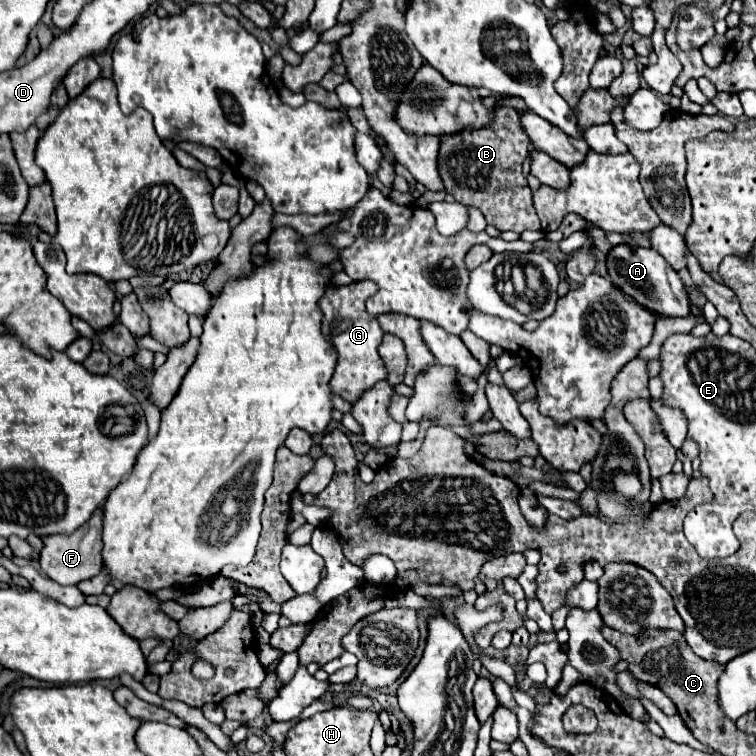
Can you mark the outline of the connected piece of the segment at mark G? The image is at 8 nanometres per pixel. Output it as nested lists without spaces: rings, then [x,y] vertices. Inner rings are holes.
[[[370,280],[352,282],[348,286],[328,286],[318,304],[322,310],[322,336],[332,342],[338,350],[338,362],[330,380],[330,388],[334,394],[340,394],[348,402],[356,402],[364,390],[372,388],[378,380],[384,380],[388,374],[382,358],[378,356],[378,346],[384,334],[376,316],[370,316],[364,306],[366,298],[374,292],[376,284]]]

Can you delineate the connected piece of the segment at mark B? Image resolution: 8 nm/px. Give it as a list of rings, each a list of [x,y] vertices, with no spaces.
[[[496,106],[492,120],[486,128],[470,128],[456,132],[454,136],[440,138],[438,172],[448,194],[464,206],[476,206],[488,220],[488,224],[502,230],[540,230],[532,194],[522,174],[522,164],[528,156],[530,140],[524,134],[518,112],[510,106]]]

